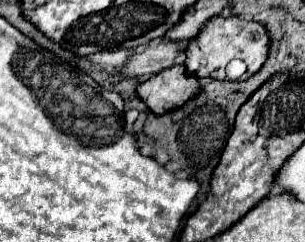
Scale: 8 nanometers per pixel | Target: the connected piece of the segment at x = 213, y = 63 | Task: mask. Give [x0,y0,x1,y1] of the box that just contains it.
[185,16,271,80]

